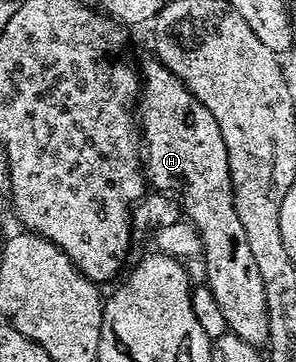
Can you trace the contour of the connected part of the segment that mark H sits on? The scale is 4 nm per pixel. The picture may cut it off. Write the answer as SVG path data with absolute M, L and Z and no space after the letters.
M150 58L146 65L141 65L140 72L144 77L140 132L144 137L144 171L149 187L155 193L169 194L176 198L185 219L198 232L204 249L204 261L206 260L205 283L212 290L216 302L220 302L220 310L224 310L227 329L233 335L244 338L244 342L255 346L265 345L270 339L270 315L264 294L264 278L260 278L260 266L256 266L256 258L252 258L248 234L244 234L244 226L240 226L240 214L236 214L224 134L220 134L216 118L208 114L205 106L159 60Z

